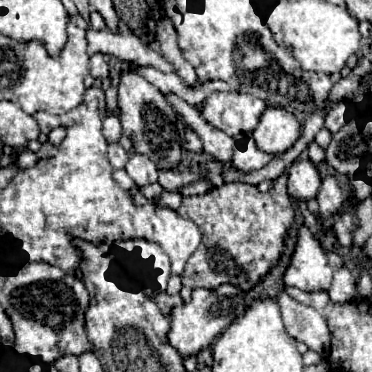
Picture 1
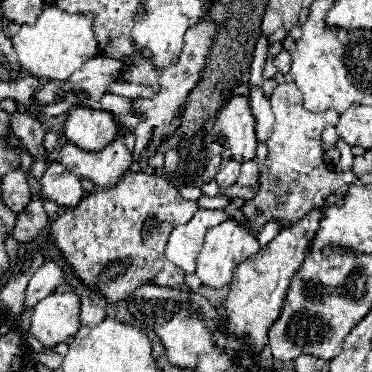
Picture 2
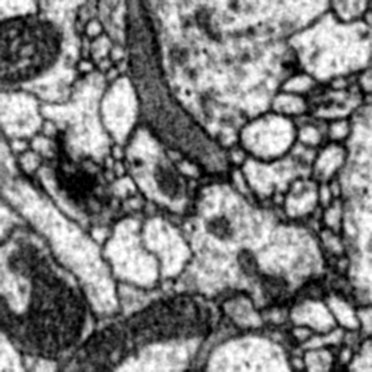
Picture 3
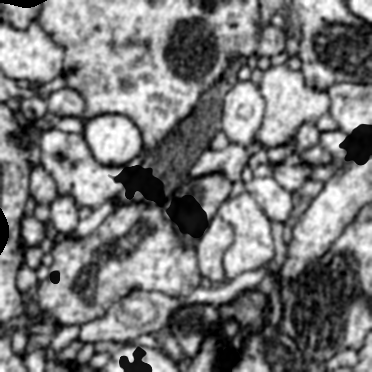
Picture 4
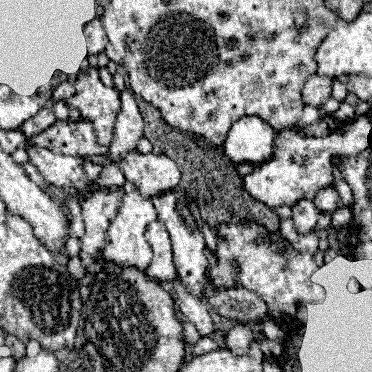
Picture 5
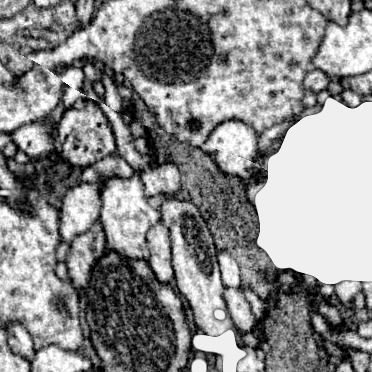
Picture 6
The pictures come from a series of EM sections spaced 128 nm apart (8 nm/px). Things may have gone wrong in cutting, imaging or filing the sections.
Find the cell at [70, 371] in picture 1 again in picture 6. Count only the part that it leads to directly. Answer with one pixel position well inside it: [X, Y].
[19, 339]

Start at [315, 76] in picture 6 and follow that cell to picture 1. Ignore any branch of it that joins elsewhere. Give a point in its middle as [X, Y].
[234, 114]

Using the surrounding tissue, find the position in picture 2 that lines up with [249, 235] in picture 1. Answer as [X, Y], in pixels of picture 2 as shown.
[112, 231]

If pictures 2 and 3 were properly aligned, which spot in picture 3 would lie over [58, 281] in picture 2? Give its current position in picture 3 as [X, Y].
[302, 285]

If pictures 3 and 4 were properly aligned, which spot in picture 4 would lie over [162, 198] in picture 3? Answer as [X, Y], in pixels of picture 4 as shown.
[208, 196]

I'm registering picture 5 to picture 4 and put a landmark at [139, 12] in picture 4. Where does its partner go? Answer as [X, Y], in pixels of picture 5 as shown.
[237, 11]

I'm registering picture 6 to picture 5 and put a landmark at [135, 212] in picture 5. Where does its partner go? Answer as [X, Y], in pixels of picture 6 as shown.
[138, 215]

